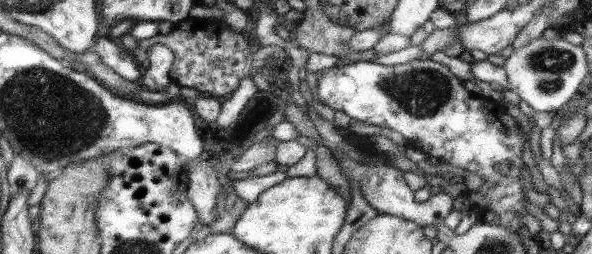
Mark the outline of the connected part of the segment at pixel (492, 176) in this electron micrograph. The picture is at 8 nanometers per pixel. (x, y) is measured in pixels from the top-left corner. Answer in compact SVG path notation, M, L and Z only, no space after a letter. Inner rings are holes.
M428 59L393 66L356 61L329 67L317 80L316 96L335 112L398 132L407 147L420 150L427 157L441 158L449 169L478 174L482 183L475 192L486 200L484 210L494 214L496 220L491 223L514 233L523 225L524 202L527 200L518 174L524 168L520 159L526 141L522 128L498 102L464 89L463 82L444 64ZM502 162L510 164L506 175L497 170L497 165Z

